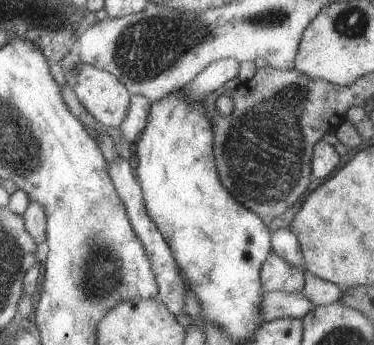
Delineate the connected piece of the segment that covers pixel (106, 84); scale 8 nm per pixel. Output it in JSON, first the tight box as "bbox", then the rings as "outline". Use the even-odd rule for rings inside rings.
{"bbox":[60,51,134,129],"outline":[[[77,51],[69,54],[60,64],[64,69],[67,84],[72,87],[82,104],[107,127],[111,126],[111,128],[118,129],[122,127],[128,119],[134,97],[129,88],[112,72],[87,64]]]}

